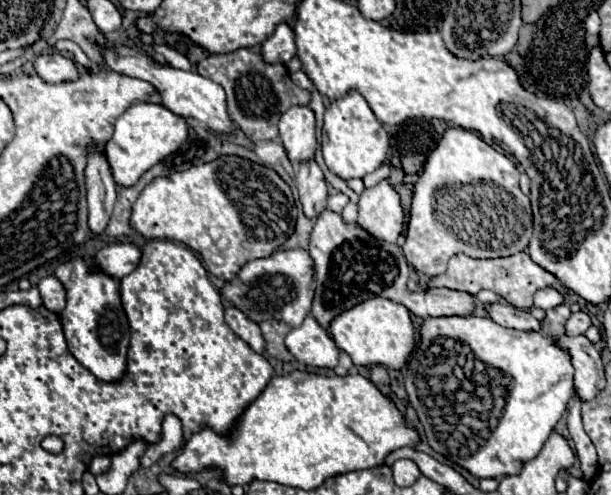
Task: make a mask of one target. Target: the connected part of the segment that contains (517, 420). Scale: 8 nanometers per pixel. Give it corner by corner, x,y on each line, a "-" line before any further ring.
568,305
548,309
538,331
508,329
496,325
490,317
478,315
424,319
420,327
420,345
406,365
404,385
430,447
442,453
448,461
468,469
478,479
500,479
508,473
516,473
520,461
536,457
556,423
566,413
568,401
574,397
574,367
570,363
570,353
560,347
560,339
566,335
568,317

